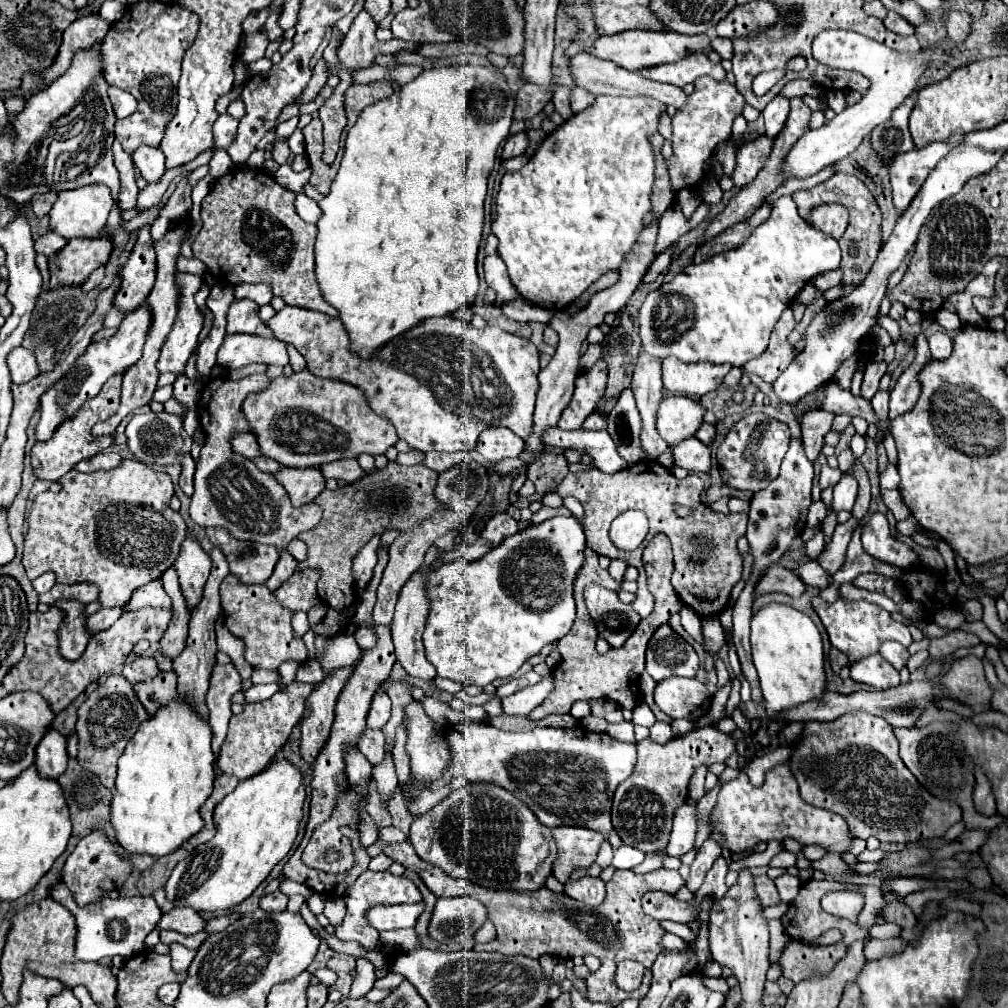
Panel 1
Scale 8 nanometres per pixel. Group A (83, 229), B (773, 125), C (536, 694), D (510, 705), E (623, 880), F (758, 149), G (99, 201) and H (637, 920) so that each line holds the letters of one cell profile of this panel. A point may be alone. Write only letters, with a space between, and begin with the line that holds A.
A G
B
C D
E H
F

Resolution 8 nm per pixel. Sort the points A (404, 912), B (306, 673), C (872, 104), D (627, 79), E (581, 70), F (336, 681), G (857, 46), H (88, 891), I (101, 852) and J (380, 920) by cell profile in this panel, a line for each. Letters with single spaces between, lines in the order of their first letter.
A J
B
C G
D E
F
H I

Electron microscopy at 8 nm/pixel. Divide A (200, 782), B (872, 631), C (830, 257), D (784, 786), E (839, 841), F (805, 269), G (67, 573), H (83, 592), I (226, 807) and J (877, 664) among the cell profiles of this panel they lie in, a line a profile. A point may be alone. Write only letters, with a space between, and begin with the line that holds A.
A
B
C F
D E
G
H
I
J

